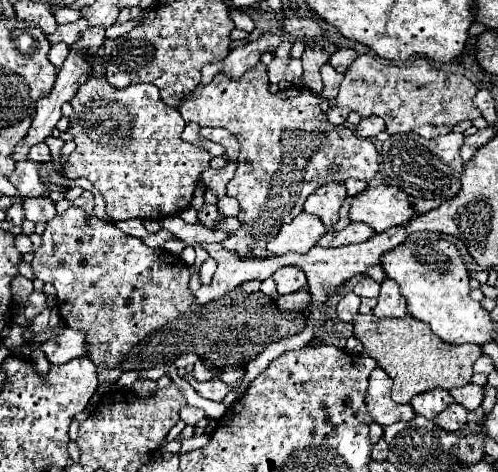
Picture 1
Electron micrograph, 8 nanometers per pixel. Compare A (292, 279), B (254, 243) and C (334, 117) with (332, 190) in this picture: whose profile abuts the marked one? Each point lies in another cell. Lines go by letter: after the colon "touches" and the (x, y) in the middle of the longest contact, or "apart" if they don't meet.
A: apart
B: touches (318, 187)
C: apart

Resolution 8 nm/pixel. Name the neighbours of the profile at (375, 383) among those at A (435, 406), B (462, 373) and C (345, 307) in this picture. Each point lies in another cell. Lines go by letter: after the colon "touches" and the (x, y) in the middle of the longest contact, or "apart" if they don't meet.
A: touches (412, 409)
B: touches (391, 386)
C: apart

